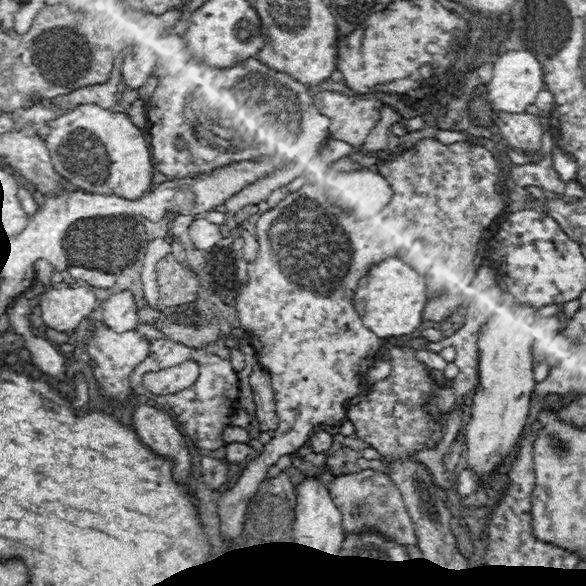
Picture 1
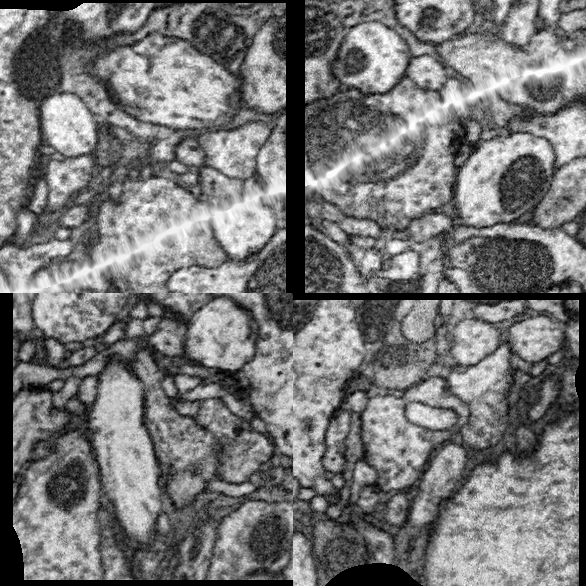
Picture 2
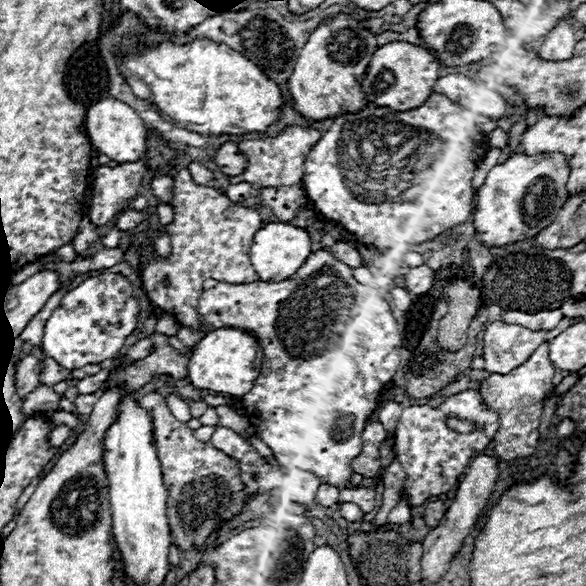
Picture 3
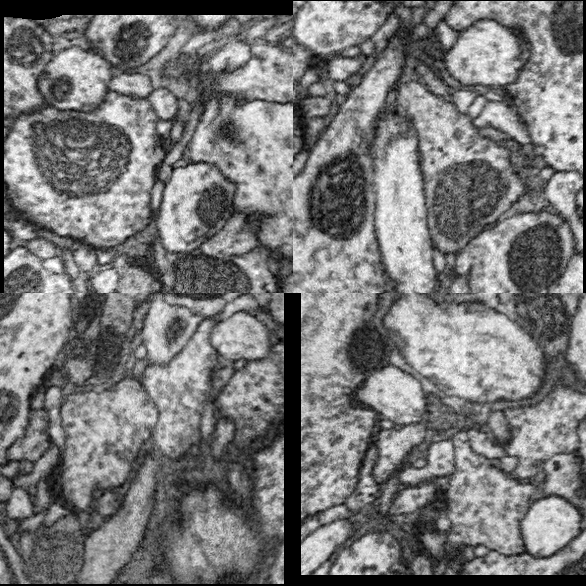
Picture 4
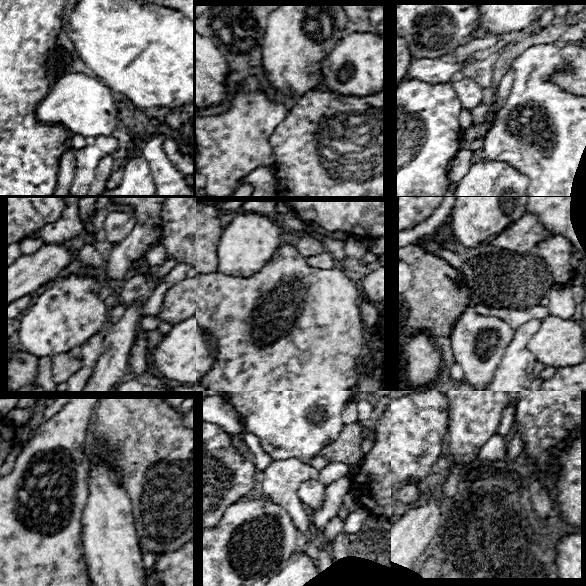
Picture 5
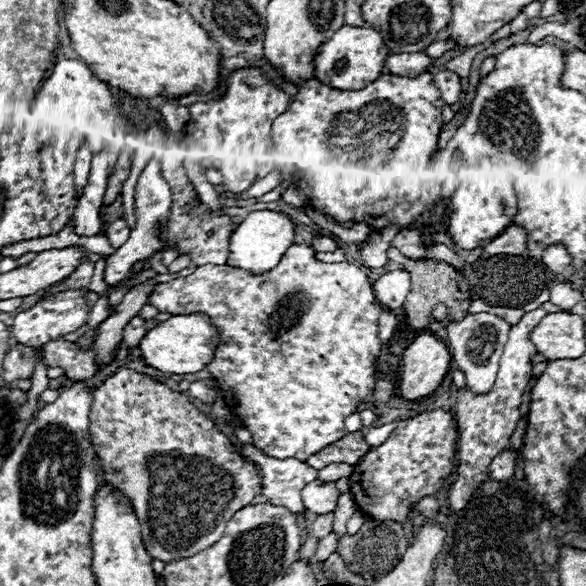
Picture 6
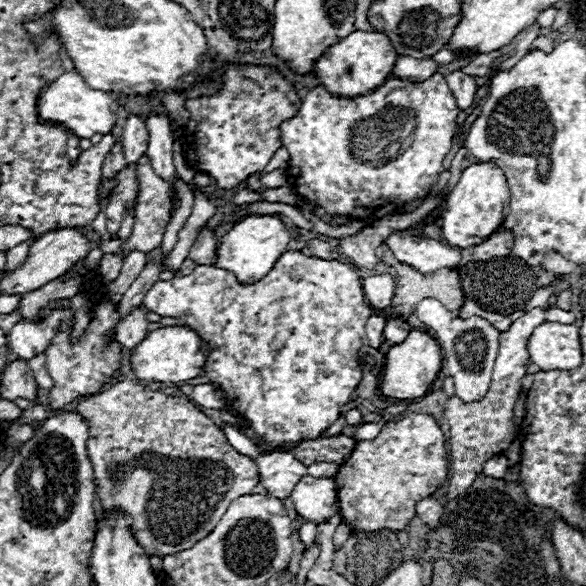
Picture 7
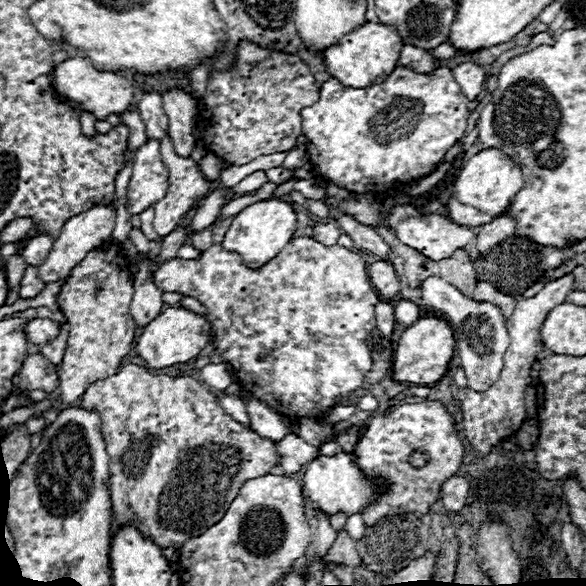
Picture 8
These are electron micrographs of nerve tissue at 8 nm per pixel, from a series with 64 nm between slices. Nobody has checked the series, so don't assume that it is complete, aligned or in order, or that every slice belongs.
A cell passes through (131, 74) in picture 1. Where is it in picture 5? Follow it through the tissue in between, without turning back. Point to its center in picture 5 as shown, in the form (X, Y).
(470, 94)

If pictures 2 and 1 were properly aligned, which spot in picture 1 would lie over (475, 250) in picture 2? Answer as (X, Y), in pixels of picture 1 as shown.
(137, 224)

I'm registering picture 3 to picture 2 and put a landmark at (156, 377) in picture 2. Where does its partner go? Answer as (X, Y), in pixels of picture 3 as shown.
(167, 401)

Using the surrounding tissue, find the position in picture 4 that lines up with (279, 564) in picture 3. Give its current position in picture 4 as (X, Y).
(536, 268)

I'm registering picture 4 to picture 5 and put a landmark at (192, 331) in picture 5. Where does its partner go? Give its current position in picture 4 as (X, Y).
(479, 37)

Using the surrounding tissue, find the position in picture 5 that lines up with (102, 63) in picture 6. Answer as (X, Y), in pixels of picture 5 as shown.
(102, 72)

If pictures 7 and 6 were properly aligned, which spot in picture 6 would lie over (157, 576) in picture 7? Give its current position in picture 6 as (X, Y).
(161, 585)

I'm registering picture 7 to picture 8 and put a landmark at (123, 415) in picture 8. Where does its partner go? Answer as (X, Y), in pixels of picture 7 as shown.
(110, 431)

